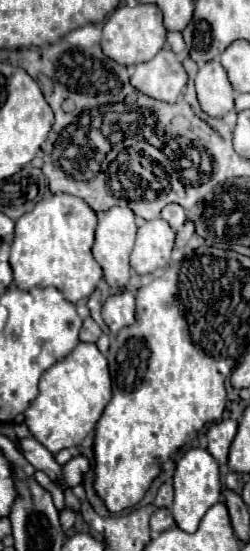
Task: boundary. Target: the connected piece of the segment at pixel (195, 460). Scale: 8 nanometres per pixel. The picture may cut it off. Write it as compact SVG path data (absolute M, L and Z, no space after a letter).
M189 449L175 469L175 501L173 501L173 519L179 529L185 533L195 533L205 511L221 501L221 481L219 481L219 463L209 455L207 449Z

